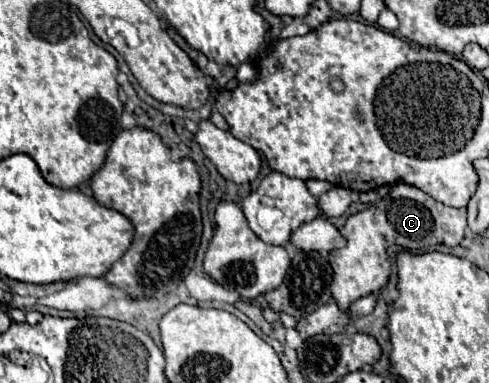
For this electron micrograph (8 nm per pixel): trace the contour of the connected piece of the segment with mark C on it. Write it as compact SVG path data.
M399 182L393 186L393 192L377 204L353 214L341 228L341 236L347 244L341 250L329 252L329 264L333 268L331 294L341 310L347 310L359 298L377 292L389 280L391 266L385 254L389 244L399 244L403 248L423 248L435 244L457 246L465 236L467 228L465 208L447 208L445 204L433 200L429 194L419 188Z

